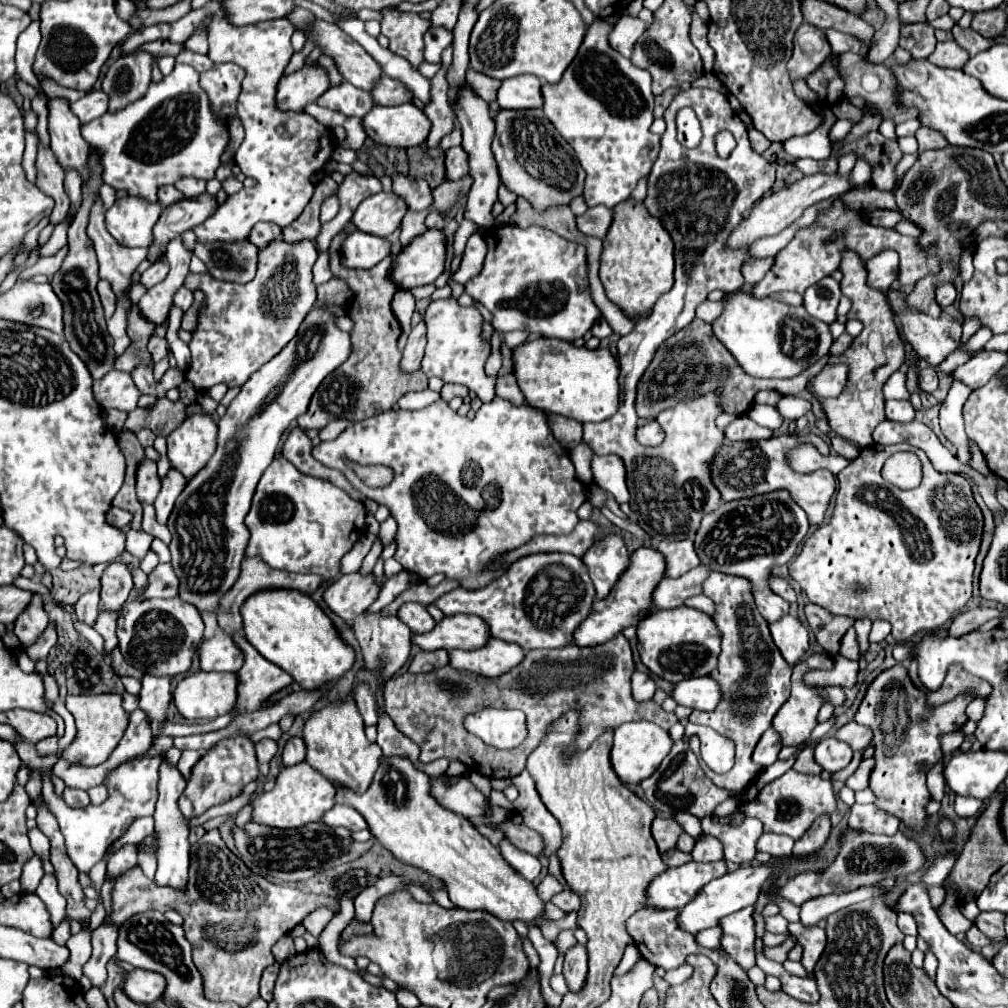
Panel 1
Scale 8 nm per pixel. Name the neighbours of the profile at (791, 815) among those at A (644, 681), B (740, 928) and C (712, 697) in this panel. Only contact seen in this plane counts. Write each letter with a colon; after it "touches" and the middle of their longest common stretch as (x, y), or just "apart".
A: apart
B: apart
C: apart

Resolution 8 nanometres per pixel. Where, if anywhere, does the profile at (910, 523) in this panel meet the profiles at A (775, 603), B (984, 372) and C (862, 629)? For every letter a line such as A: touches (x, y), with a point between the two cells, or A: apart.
A: touches (800, 547)
B: apart
C: touches (866, 618)

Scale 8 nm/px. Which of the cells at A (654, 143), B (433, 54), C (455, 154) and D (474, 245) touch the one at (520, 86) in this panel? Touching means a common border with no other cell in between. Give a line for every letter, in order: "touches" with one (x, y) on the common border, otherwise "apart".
A: touches (542, 94)
B: apart
C: apart
D: apart

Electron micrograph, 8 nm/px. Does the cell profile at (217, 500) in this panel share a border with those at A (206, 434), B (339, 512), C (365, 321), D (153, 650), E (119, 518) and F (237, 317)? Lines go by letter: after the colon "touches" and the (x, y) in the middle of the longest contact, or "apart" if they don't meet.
A: touches (211, 456)
B: touches (251, 504)
C: touches (327, 376)
D: touches (189, 604)
E: apart
F: touches (280, 351)

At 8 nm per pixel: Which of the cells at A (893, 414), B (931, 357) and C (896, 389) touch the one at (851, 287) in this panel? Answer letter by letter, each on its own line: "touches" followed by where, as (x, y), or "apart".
A: touches (884, 410)
B: touches (890, 305)
C: touches (886, 381)

